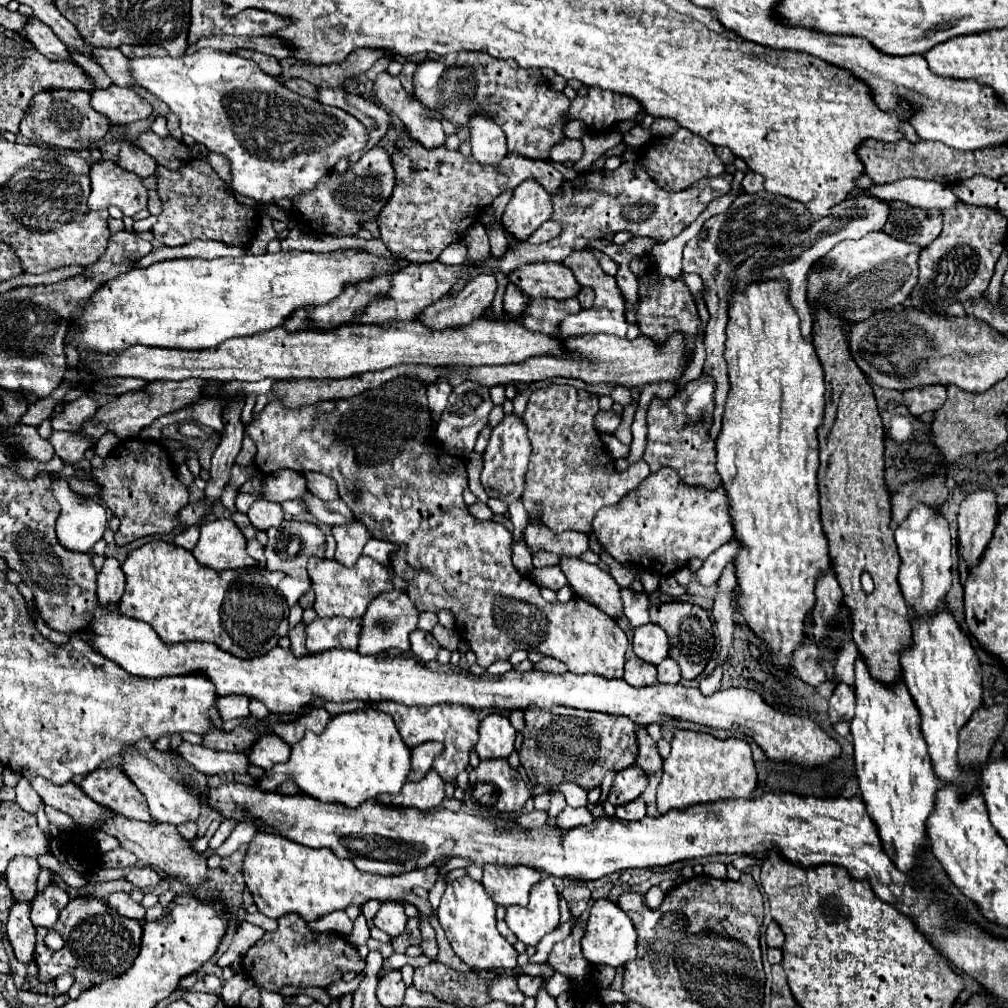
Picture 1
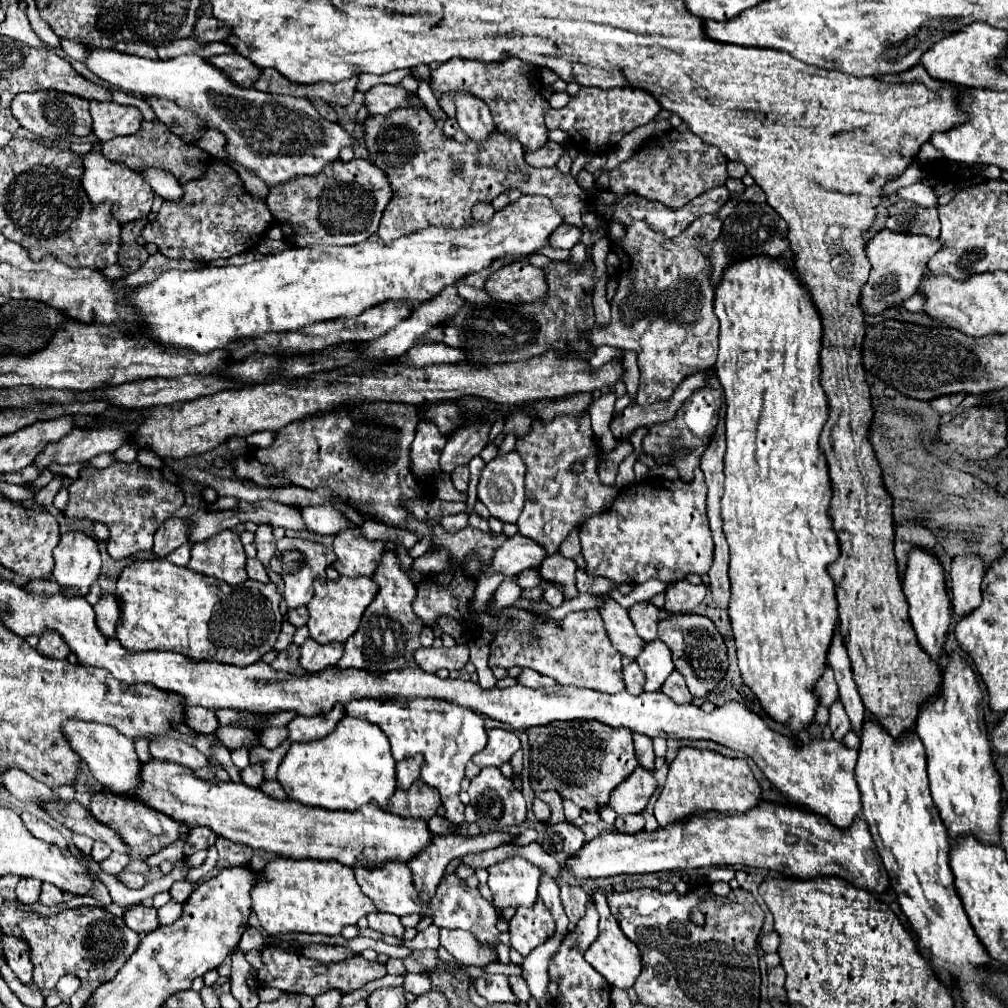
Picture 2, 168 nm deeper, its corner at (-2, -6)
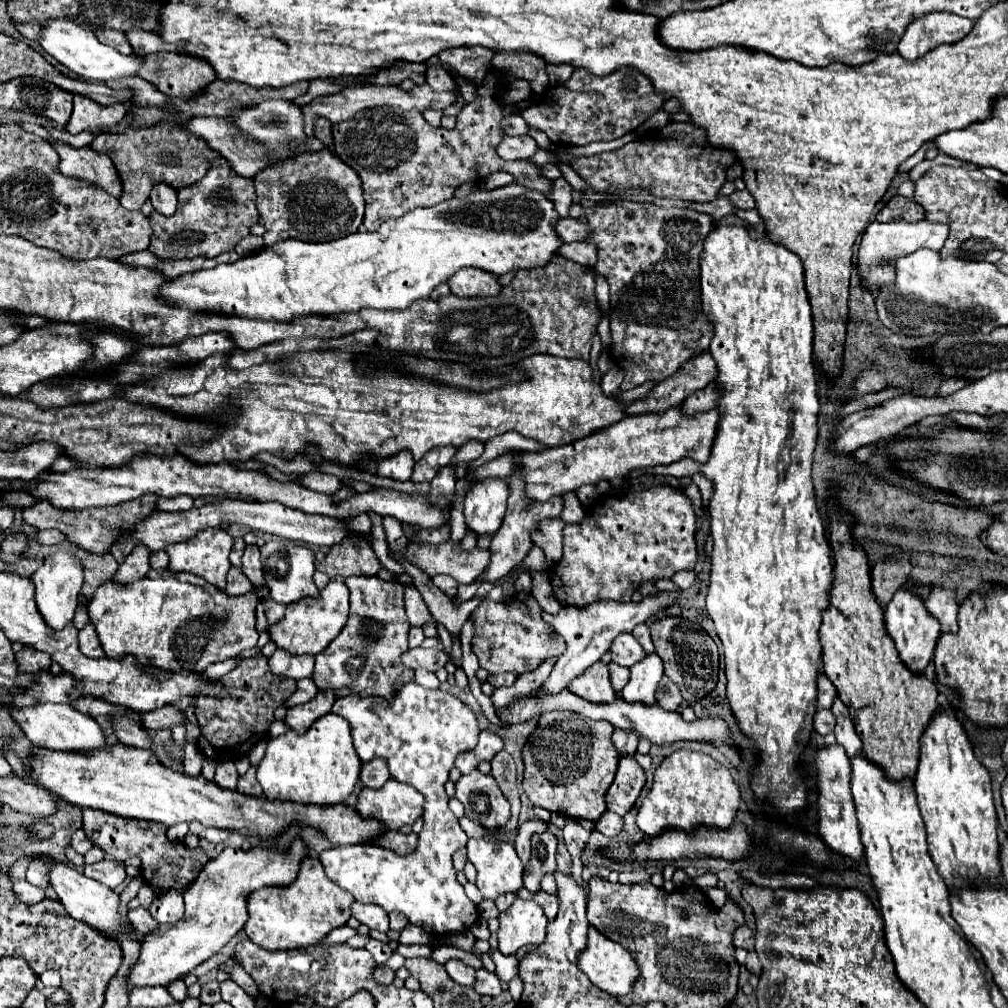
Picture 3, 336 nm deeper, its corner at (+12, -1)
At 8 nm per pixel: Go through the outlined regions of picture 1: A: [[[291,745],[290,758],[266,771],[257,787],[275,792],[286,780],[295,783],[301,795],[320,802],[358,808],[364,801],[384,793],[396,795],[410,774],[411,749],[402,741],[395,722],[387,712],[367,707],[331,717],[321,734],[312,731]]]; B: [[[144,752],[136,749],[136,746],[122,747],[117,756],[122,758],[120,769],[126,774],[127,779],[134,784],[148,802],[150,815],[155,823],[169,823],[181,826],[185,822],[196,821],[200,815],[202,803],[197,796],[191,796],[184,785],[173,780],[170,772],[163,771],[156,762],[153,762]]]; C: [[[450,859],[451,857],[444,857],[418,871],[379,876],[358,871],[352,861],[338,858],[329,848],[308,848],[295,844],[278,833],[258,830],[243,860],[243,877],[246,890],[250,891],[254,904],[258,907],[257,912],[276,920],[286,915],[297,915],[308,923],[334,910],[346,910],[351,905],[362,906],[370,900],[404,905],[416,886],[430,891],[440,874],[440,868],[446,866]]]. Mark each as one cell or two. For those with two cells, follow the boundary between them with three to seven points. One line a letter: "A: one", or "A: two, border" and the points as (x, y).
A: one
B: one
C: one

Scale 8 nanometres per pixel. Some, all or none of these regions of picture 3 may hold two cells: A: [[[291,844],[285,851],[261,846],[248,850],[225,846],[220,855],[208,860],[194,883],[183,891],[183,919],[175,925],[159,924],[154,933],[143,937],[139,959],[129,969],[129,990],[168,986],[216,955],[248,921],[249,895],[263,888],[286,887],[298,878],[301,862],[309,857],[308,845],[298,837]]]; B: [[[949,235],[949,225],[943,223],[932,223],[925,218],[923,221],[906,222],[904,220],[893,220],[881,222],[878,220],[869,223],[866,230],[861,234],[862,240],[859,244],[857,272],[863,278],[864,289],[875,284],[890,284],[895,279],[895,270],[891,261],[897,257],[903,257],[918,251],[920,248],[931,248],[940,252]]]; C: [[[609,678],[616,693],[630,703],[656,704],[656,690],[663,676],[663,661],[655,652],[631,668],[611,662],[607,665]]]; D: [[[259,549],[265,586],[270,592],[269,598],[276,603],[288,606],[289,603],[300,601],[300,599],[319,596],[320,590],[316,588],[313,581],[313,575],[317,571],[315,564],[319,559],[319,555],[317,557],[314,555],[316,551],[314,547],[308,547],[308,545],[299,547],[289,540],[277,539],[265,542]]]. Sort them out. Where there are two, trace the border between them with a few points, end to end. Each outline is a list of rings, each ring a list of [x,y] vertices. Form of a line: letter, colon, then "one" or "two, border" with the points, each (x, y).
A: one
B: one
C: two, border (629, 668), (629, 678), (621, 689), (620, 694)
D: one

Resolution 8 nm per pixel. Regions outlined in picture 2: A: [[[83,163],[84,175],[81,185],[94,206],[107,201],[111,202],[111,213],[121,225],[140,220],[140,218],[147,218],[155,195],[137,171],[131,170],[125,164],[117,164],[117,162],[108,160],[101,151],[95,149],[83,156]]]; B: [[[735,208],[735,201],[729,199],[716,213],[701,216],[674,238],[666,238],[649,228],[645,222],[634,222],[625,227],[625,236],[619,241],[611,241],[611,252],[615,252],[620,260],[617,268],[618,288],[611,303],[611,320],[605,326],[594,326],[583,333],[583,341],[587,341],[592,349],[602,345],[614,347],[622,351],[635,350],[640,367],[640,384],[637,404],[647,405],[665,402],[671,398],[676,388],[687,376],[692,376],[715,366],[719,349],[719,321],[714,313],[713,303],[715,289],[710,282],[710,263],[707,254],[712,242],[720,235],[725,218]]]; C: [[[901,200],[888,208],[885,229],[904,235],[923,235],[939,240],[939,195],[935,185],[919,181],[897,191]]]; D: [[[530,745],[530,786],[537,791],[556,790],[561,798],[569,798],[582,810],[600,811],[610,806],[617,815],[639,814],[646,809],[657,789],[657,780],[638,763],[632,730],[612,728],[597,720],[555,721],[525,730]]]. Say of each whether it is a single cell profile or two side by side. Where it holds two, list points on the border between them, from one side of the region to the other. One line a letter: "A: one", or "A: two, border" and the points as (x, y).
A: one
B: one
C: two, border (901, 199), (911, 200), (923, 207), (934, 207), (936, 209)
D: two, border (639, 765), (610, 793), (607, 805)

